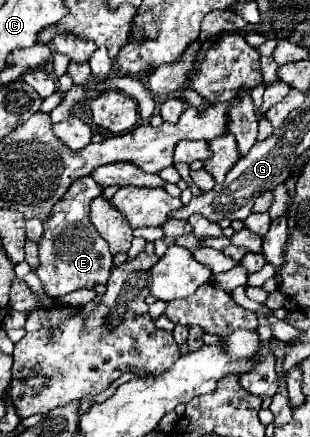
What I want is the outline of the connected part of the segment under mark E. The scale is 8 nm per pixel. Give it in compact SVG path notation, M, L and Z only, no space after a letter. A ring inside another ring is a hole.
M92 176L76 180L68 188L64 198L56 204L56 210L52 210L52 218L44 224L44 234L38 244L40 268L36 270L36 274L50 298L60 298L80 288L92 288L94 284L106 284L108 280L112 254L108 252L108 244L104 242L104 238L100 238L100 234L96 234L88 218L90 202L100 194L102 186Z

